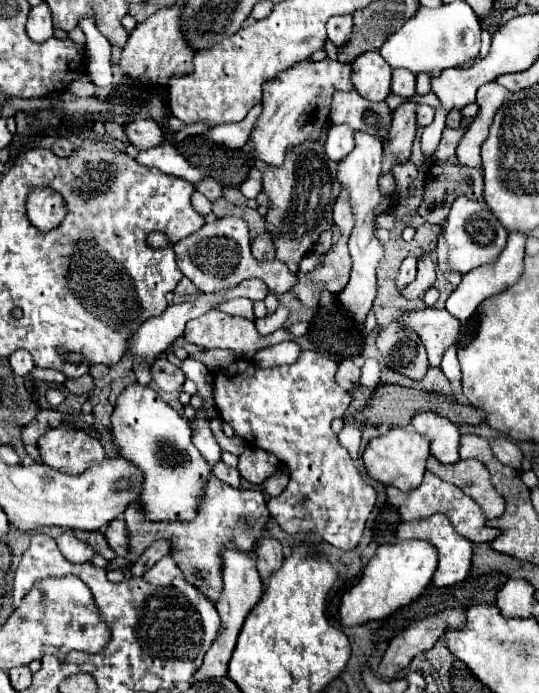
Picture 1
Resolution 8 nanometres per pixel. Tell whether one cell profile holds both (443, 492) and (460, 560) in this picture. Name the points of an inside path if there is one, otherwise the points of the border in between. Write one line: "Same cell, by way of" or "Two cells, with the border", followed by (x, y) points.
Two cells, with the border (402, 521), (419, 520), (419, 518), (426, 518), (436, 513), (443, 513), (449, 517), (451, 524), (453, 524), (459, 534), (462, 534), (474, 543)

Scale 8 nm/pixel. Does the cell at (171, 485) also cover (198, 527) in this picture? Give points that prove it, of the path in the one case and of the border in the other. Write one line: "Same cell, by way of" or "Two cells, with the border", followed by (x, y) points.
Two cells, with the border (162, 521), (189, 521), (190, 519), (195, 518), (197, 508), (199, 508), (200, 499), (203, 497), (204, 494), (204, 485)

